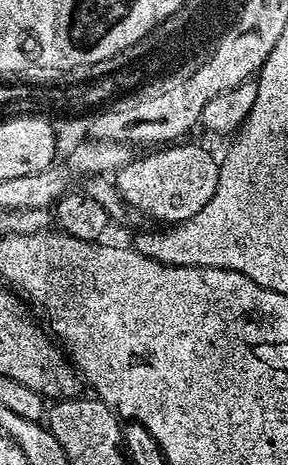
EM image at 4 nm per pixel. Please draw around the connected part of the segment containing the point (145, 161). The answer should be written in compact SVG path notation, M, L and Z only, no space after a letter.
M175 142L169 146L150 150L147 156L135 155L116 172L118 193L127 205L143 212L150 220L159 220L159 225L173 226L200 214L204 206L216 194L219 161L206 148L188 142Z

